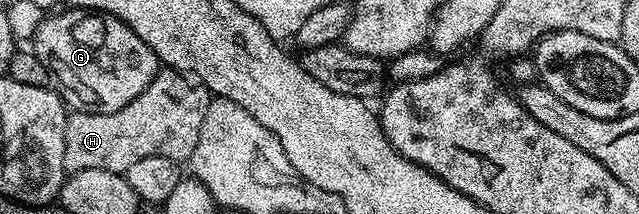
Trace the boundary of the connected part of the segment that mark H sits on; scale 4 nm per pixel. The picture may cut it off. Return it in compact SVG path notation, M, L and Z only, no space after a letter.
M163 67L152 82L128 106L115 112L76 112L71 111L66 118L64 134L64 166L67 173L80 170L112 170L125 173L140 158L152 155L163 155L179 162L189 161L192 150L196 150L196 138L200 138L200 126L204 126L204 114L208 114L208 106L212 94L203 84L195 82L189 75L176 72L172 68Z

